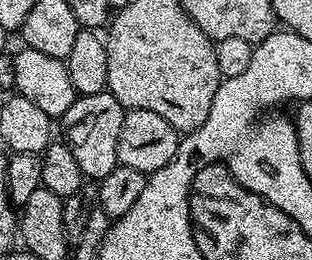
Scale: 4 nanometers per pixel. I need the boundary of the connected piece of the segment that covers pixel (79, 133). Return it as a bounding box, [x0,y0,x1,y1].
[58,90,126,182]

